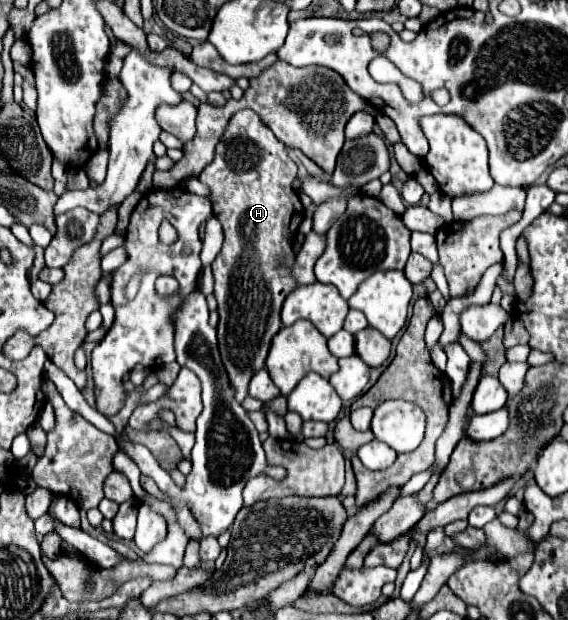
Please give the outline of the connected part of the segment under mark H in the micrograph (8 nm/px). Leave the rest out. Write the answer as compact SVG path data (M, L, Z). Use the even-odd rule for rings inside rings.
M243 109L230 119L220 143L216 145L214 161L198 175L198 179L210 187L214 215L224 227L224 247L212 263L212 273L214 273L214 295L218 299L220 313L218 345L222 363L228 371L230 385L234 385L238 403L242 403L242 399L248 395L248 383L254 377L254 373L264 367L270 341L282 327L280 309L286 295L298 287L290 273L294 263L294 257L290 257L292 241L302 221L302 203L292 187L296 171L298 167L288 157L286 145L276 139L270 127L266 127L254 111ZM278 257L290 257L290 265L278 265Z

